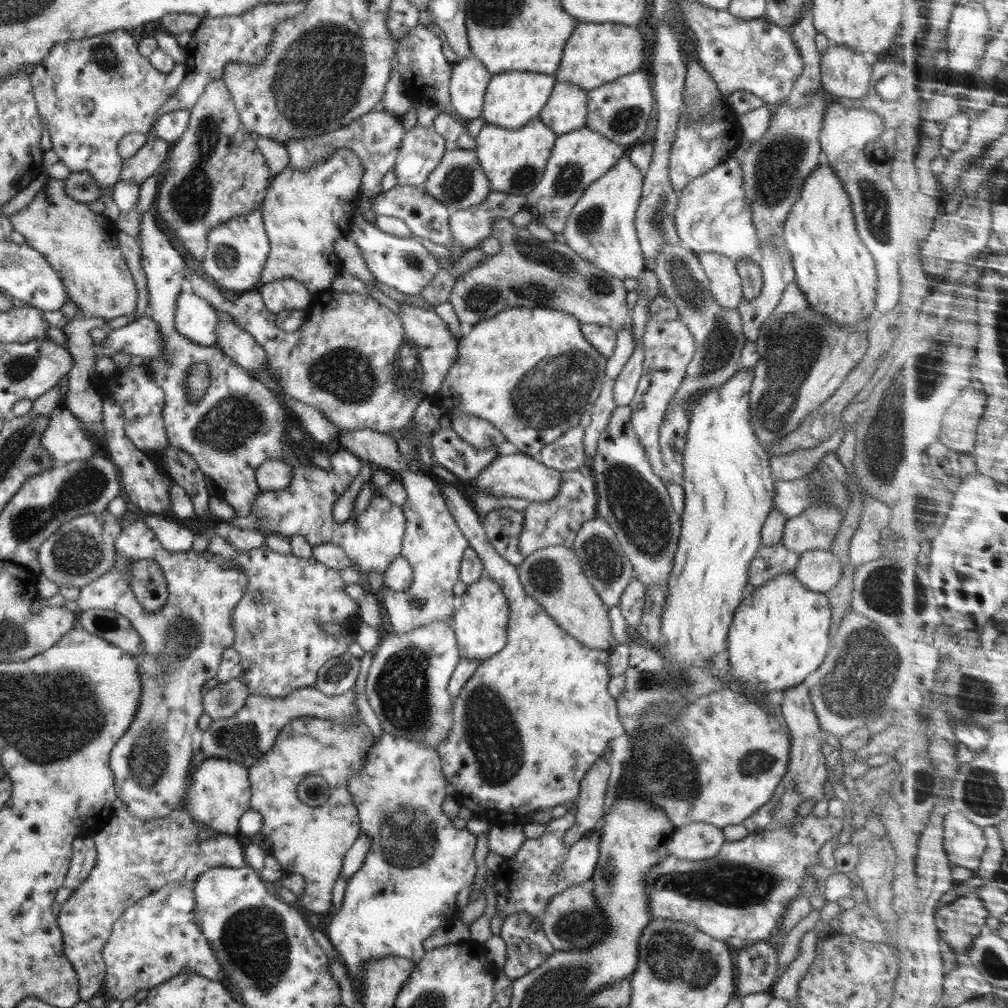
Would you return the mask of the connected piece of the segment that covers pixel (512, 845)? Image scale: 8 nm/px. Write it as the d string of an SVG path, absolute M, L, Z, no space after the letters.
M519 822L492 824L488 831L488 848L504 858L513 857L526 840L523 824Z

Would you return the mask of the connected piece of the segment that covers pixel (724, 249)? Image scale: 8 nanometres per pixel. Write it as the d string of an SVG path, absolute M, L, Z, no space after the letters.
M730 156L680 191L674 224L681 244L689 251L694 254L716 252L738 264L740 260L754 262L752 255L761 247L752 217L743 189L742 167Z

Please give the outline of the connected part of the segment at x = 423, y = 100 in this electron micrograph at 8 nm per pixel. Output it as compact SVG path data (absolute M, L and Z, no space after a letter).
M417 23L411 28L396 46L394 63L402 75L409 98L419 105L430 105L440 112L445 106L450 106L449 84L452 65L442 52L442 42L434 32L428 31L424 25Z

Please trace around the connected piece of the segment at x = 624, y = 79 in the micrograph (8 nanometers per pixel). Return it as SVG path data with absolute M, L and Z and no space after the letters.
M638 70L615 78L612 82L587 91L587 95L586 126L590 130L600 132L608 140L627 148L639 142L655 108L652 81L646 71Z

